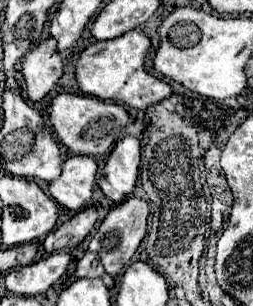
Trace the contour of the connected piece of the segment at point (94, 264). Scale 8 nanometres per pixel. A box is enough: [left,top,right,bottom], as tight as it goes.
[76,252,114,288]

